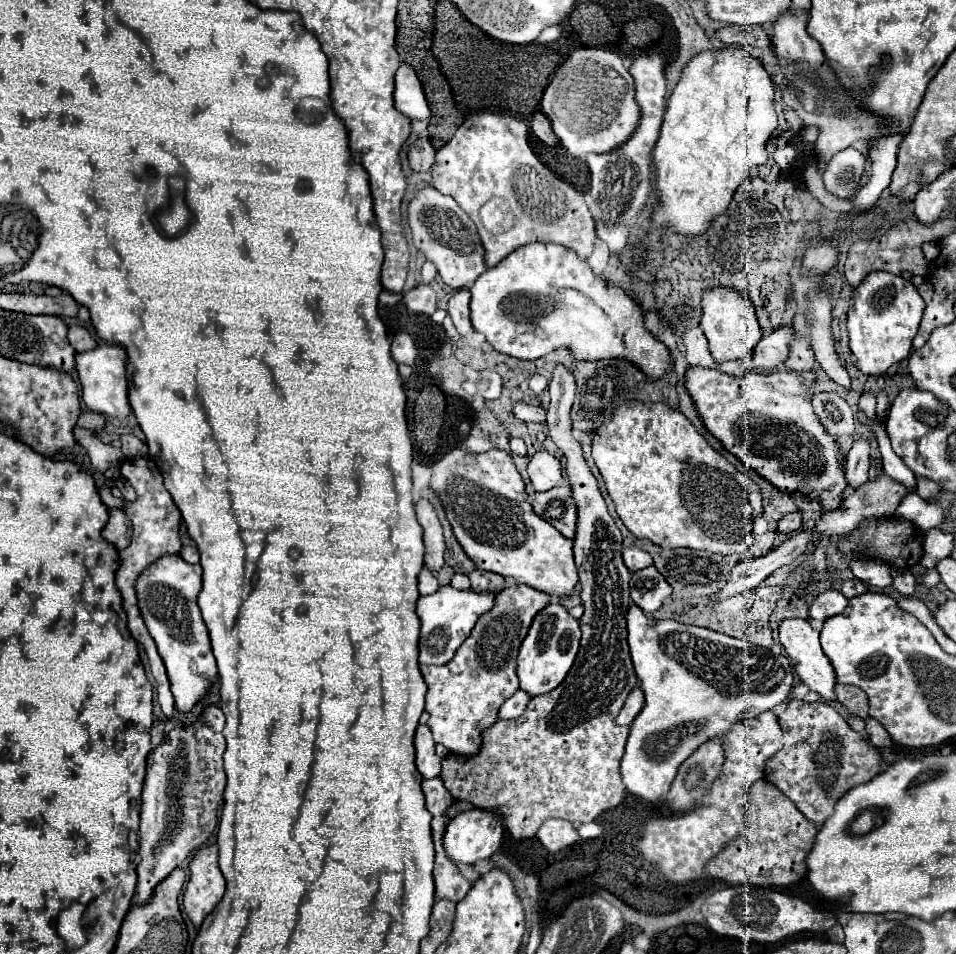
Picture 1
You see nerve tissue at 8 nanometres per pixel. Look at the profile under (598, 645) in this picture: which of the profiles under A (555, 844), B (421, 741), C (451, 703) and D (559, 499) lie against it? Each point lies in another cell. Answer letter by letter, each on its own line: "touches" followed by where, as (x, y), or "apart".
A: touches (554, 817)
B: touches (440, 767)
C: touches (481, 744)
D: touches (575, 505)

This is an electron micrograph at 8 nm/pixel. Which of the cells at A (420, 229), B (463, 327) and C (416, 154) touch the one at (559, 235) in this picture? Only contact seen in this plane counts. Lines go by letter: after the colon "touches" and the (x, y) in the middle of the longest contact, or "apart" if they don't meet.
A: touches (467, 215)
B: apart
C: touches (434, 160)

